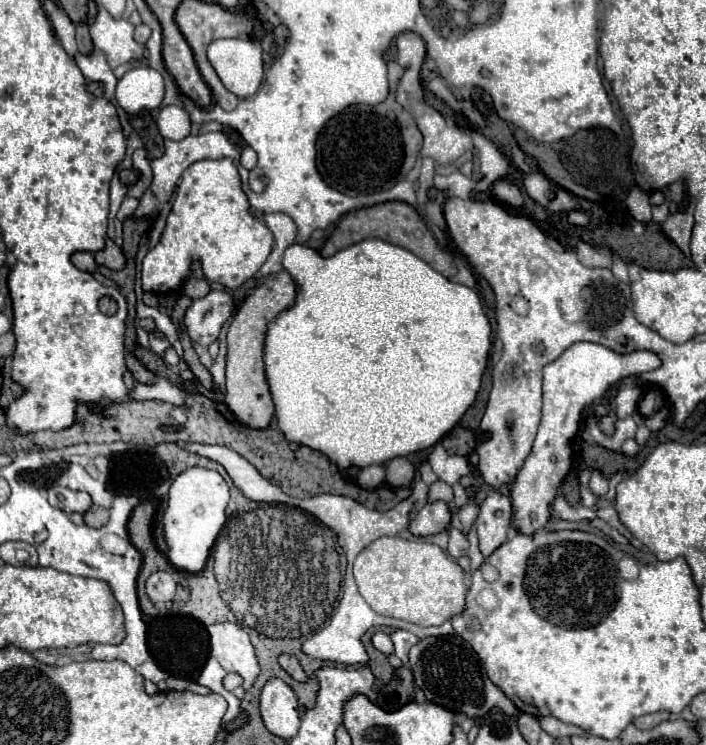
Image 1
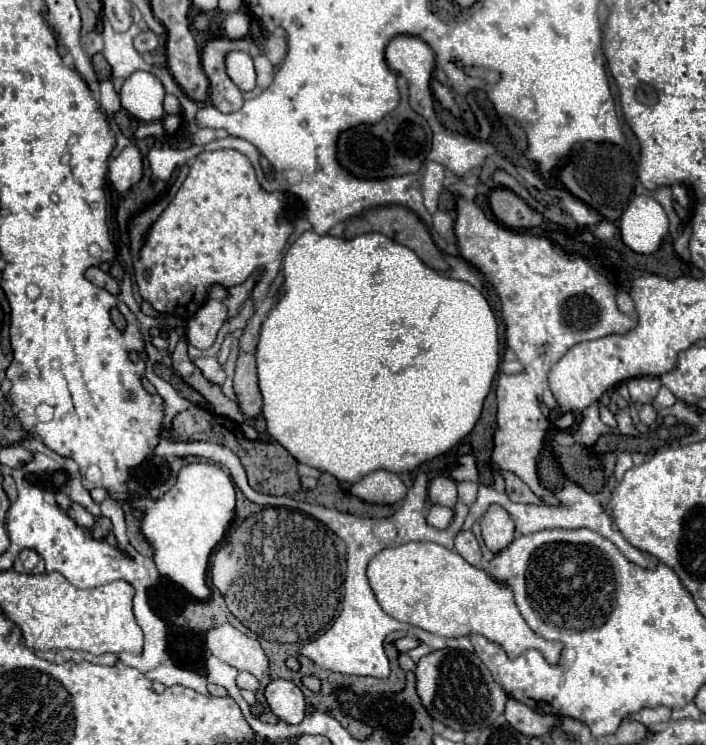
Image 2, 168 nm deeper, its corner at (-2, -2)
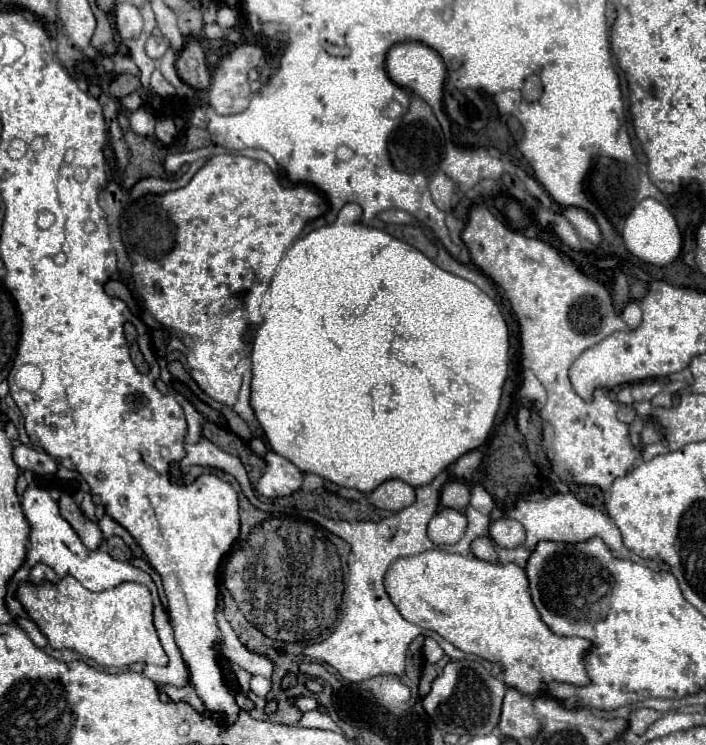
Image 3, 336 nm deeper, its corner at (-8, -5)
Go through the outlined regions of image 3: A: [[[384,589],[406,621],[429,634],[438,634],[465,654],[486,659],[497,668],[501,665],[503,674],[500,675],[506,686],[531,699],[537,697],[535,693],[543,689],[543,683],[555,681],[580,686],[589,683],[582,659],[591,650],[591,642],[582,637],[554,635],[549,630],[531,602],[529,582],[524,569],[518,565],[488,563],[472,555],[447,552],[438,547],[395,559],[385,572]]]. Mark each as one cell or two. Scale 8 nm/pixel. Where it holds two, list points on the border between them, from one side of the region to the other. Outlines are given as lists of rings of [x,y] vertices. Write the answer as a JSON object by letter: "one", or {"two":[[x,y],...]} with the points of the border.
{"A":"one"}

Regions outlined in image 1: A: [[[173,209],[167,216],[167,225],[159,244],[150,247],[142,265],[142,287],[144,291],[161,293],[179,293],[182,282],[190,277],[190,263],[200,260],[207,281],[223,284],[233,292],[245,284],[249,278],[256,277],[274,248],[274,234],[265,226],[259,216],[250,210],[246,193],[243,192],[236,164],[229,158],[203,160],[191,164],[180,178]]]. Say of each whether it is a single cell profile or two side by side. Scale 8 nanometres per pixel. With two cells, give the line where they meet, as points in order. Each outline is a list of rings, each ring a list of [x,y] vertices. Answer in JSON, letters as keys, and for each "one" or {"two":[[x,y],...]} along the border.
{"A":"one"}

